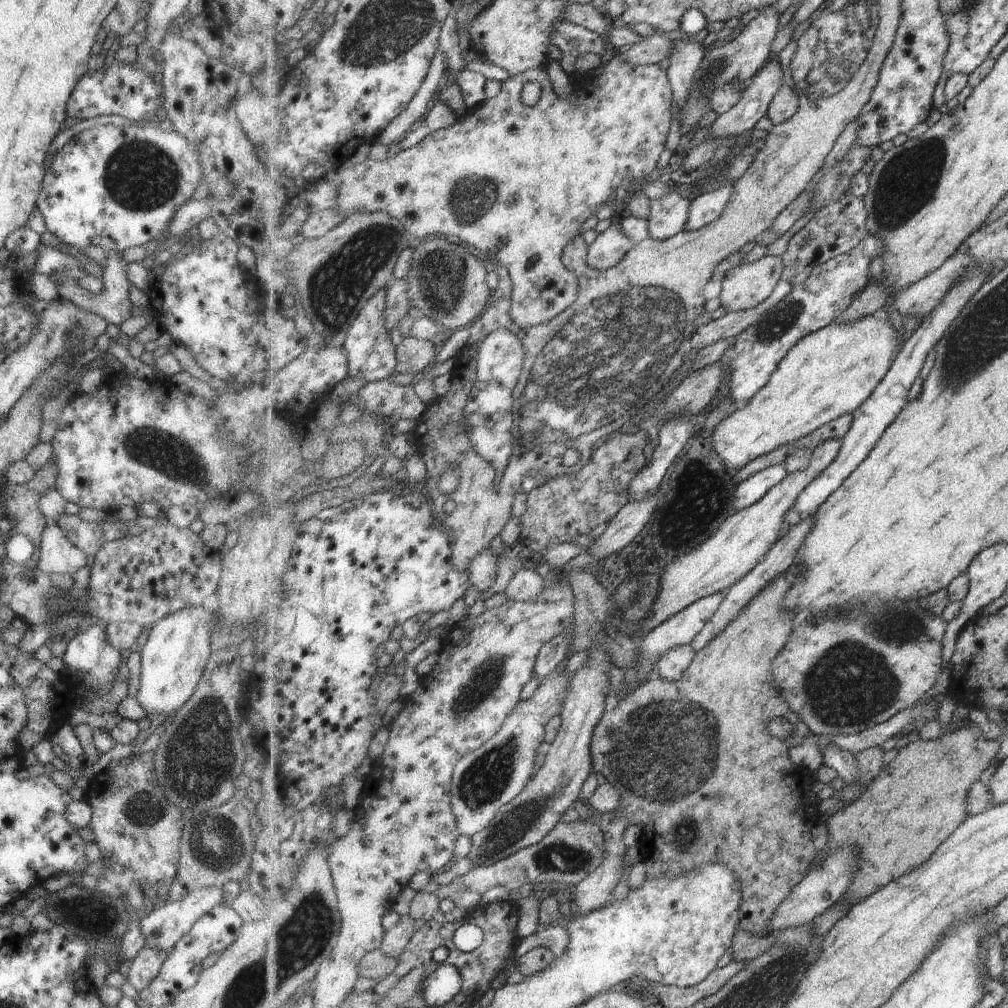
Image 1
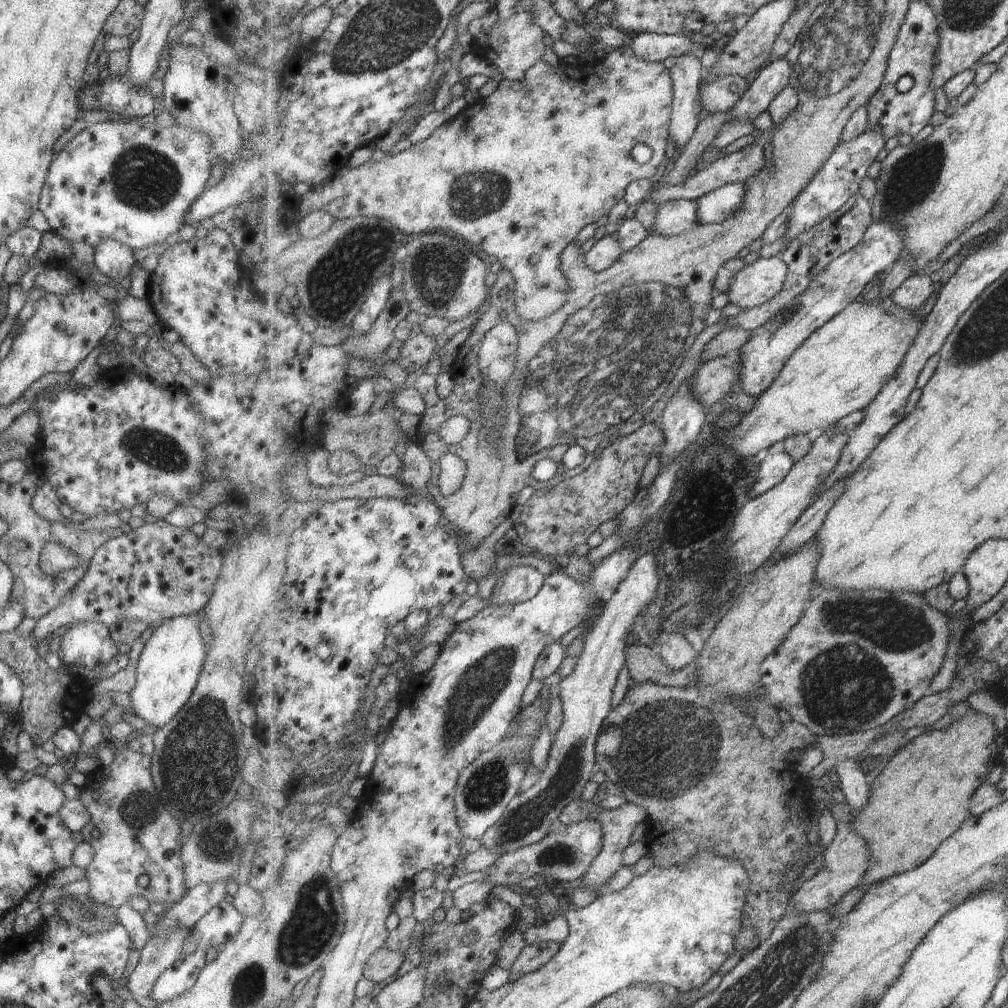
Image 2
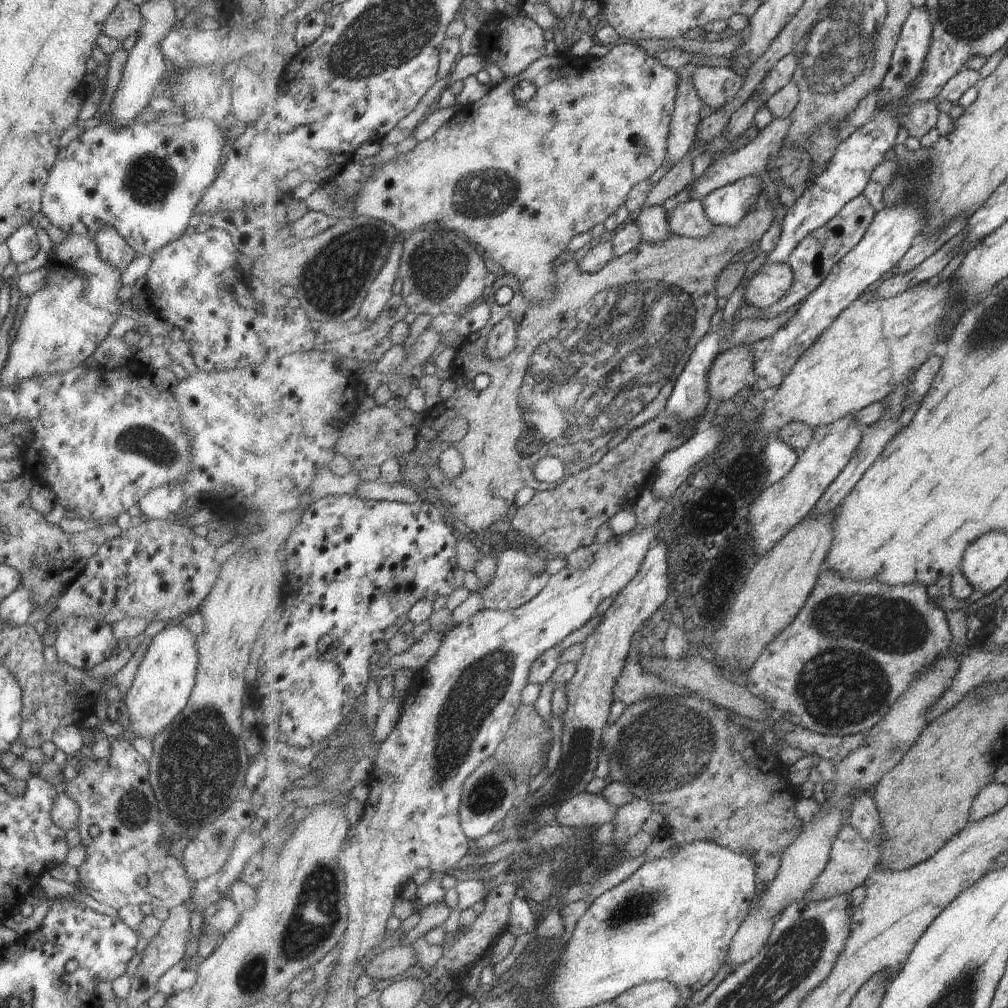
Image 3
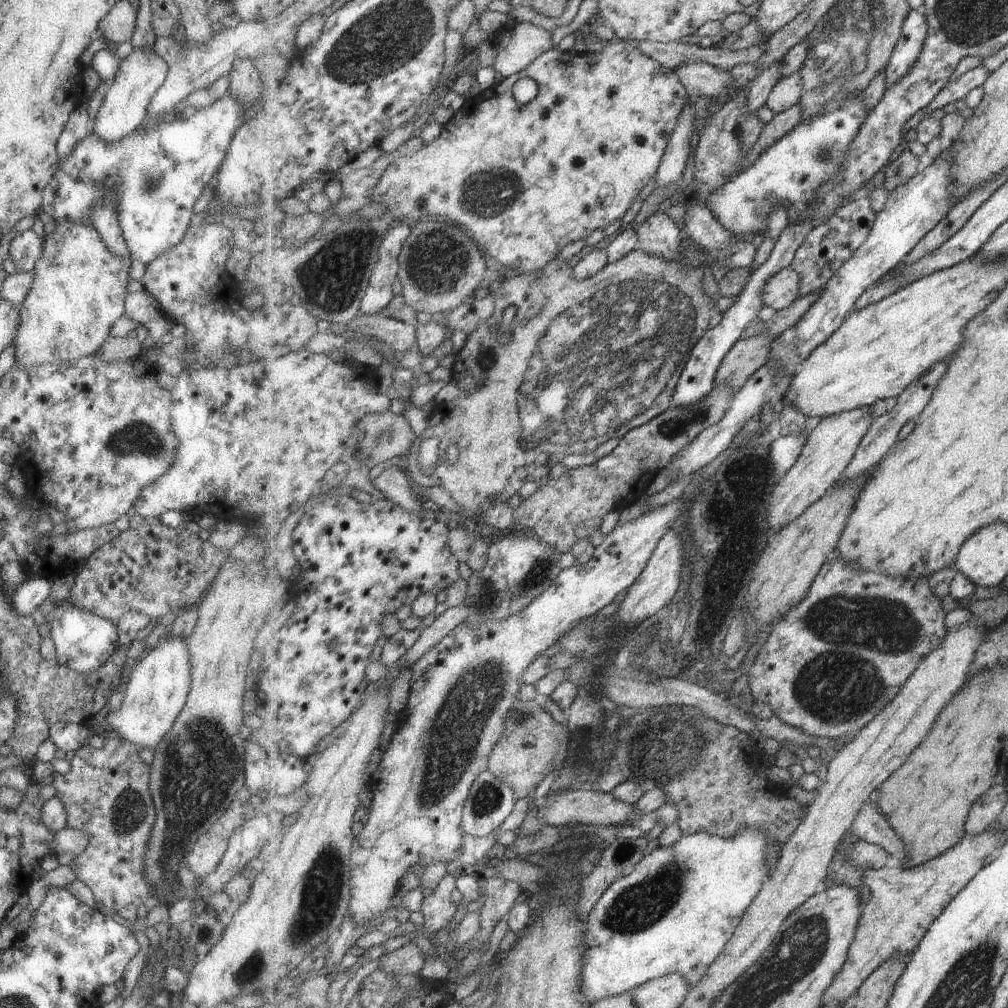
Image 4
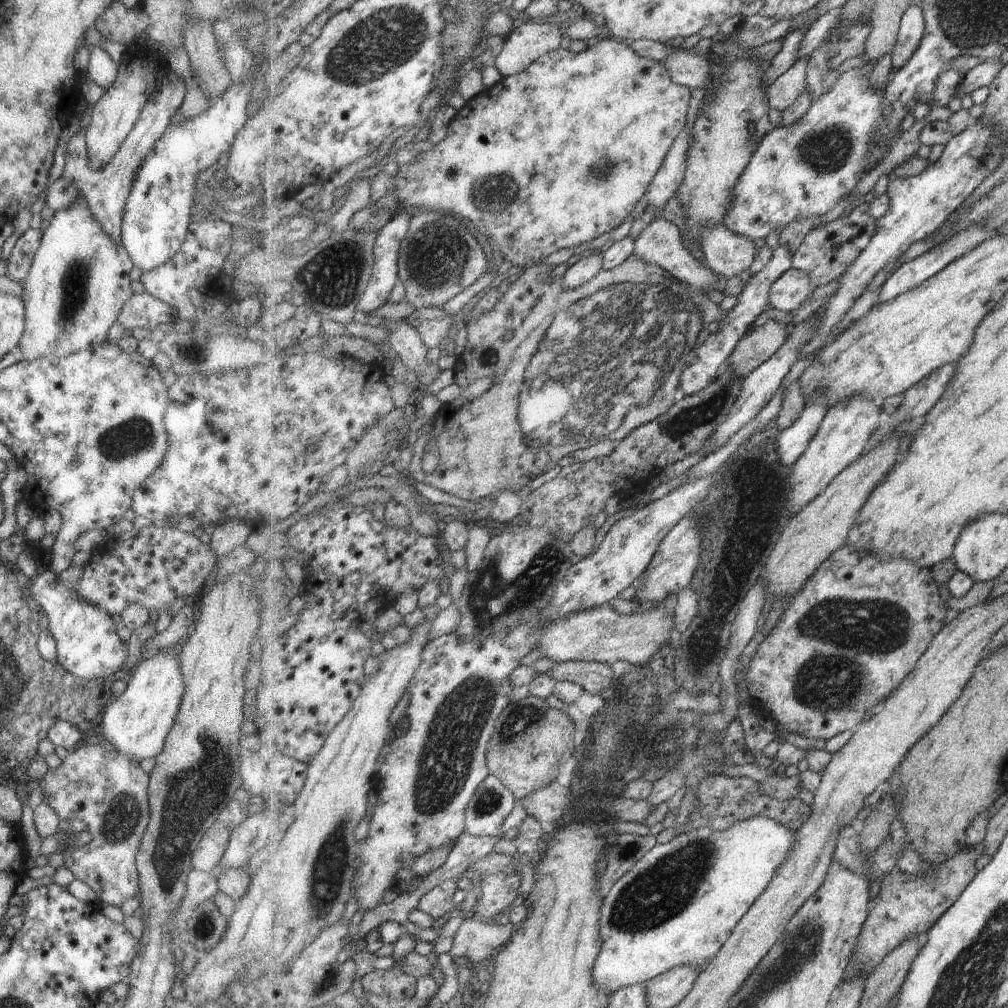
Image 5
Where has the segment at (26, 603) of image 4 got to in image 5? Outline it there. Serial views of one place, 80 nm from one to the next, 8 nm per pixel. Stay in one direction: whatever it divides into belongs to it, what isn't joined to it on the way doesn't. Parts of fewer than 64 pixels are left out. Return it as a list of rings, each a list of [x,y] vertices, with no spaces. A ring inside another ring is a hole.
[[[45,570],[34,575],[28,595],[48,617],[48,629],[56,642],[55,660],[72,675],[82,679],[108,677],[120,669],[129,656],[128,642],[119,640],[110,615],[80,599],[74,589],[59,584],[57,574]]]

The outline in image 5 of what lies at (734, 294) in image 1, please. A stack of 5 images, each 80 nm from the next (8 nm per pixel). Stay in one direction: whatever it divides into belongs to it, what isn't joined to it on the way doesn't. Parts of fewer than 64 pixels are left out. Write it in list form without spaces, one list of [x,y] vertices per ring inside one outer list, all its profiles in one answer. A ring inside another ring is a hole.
[[[791,267],[773,284],[770,307],[792,313],[811,298],[813,291],[815,289],[811,277],[806,272]]]

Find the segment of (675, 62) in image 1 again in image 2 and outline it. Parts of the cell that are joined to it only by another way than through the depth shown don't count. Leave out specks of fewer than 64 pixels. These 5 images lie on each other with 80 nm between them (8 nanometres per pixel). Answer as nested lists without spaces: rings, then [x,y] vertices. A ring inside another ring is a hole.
[[[689,53],[677,57],[675,66],[670,69],[674,90],[671,140],[675,147],[689,143],[700,123],[702,68],[700,58]]]

